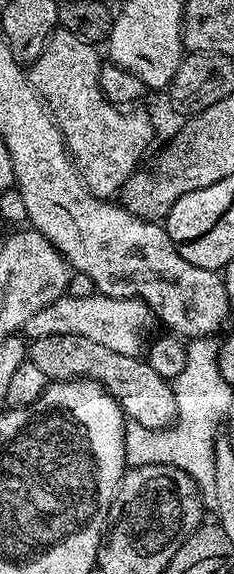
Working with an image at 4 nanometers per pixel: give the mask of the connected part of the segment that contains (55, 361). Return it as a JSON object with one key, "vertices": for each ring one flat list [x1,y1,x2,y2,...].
{"vertices":[[81,335,43,336,28,344,28,360,35,363,50,380,85,378,107,389,122,407,124,414,146,429,166,429,174,424,176,397,170,382,161,379,145,359,118,354,101,343]]}

